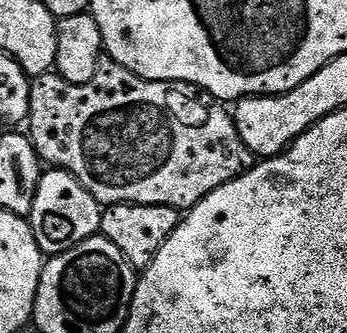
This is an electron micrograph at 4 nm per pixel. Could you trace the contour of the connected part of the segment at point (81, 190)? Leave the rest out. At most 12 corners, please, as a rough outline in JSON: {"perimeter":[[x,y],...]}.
{"perimeter":[[73,174],[40,176],[29,220],[44,254],[96,236],[103,209]]}

